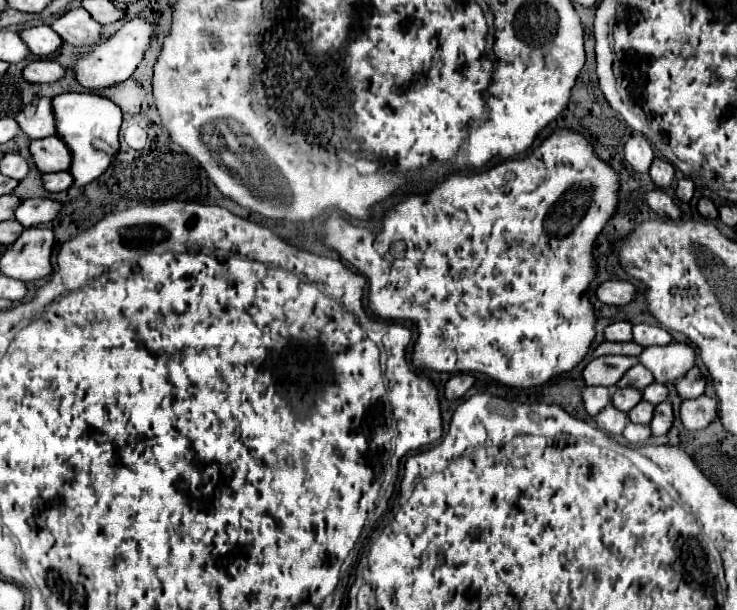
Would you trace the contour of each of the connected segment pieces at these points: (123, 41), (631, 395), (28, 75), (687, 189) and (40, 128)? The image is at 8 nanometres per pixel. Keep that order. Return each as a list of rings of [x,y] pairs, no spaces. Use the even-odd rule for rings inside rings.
[[[134,18],[134,20],[126,22],[112,38],[96,44],[92,48],[92,52],[84,54],[76,62],[76,68],[74,68],[76,80],[86,88],[106,88],[106,86],[112,86],[116,82],[130,78],[134,74],[134,70],[138,68],[138,64],[142,62],[144,52],[148,50],[150,40],[156,36],[156,32],[158,32],[158,24],[150,22],[146,18]]]
[[[616,388],[614,396],[612,396],[612,404],[618,410],[624,410],[624,412],[632,410],[640,400],[642,400],[642,392],[640,390],[632,390],[632,388],[624,388],[624,390]]]
[[[36,60],[36,62],[30,62],[22,76],[24,80],[28,82],[38,82],[38,84],[44,84],[44,82],[56,82],[60,78],[64,78],[66,74],[66,68],[60,66],[58,62],[52,62],[52,60]]]
[[[678,180],[678,186],[676,186],[676,196],[678,196],[678,200],[682,200],[682,202],[690,202],[692,200],[692,196],[694,196],[694,184],[692,184],[692,180]]]
[[[36,98],[26,104],[18,116],[20,130],[30,138],[46,138],[56,134],[56,120],[52,118],[52,98]]]

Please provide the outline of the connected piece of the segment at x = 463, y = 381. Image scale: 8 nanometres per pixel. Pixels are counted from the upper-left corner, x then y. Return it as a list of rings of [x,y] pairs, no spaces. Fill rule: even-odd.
[[[454,374],[446,382],[446,386],[444,386],[446,400],[458,400],[458,398],[462,398],[470,390],[472,384],[474,384],[474,378],[470,374]]]

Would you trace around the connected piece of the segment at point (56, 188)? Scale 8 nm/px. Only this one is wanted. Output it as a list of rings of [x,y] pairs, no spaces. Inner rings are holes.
[[[54,172],[54,174],[44,174],[44,188],[50,192],[64,192],[74,186],[74,178],[70,172]]]

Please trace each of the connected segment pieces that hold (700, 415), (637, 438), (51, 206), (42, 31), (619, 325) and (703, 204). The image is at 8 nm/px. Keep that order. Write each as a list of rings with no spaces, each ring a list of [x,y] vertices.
[[[700,396],[696,400],[684,400],[680,408],[680,420],[688,430],[702,430],[706,428],[718,412],[716,398]]]
[[[630,422],[630,424],[626,426],[626,430],[624,430],[624,438],[626,438],[628,442],[634,442],[634,444],[642,444],[642,442],[646,442],[650,436],[652,436],[652,430],[650,430],[648,424],[636,426],[636,424]]]
[[[28,198],[16,208],[14,216],[26,228],[42,226],[42,224],[52,222],[62,212],[62,206],[64,206],[62,202],[50,200],[50,198]]]
[[[48,24],[22,30],[20,34],[22,34],[22,40],[28,44],[30,52],[36,54],[36,56],[54,54],[54,52],[60,50],[62,44],[64,44],[64,40],[62,40]]]
[[[614,322],[604,330],[606,340],[612,342],[628,342],[632,340],[632,324],[630,322]]]
[[[702,198],[702,200],[698,202],[698,212],[700,212],[700,216],[704,216],[706,220],[716,220],[716,218],[718,218],[718,210],[716,210],[716,206],[714,206],[714,202],[712,202],[710,198]]]

